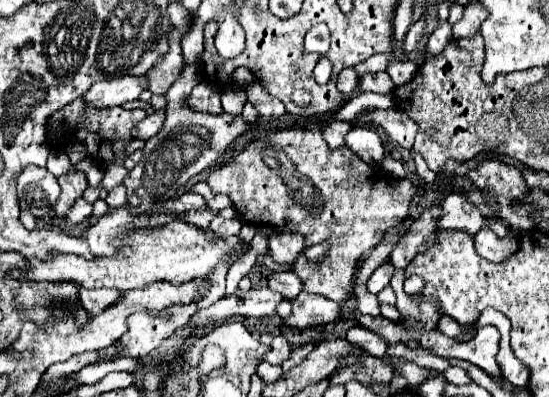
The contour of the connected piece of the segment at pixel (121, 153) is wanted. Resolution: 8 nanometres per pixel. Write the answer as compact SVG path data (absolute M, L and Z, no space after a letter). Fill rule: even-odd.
M79 99L79 101L73 101L73 103L65 105L61 111L57 111L57 113L53 113L53 115L49 117L49 121L47 121L47 131L55 131L55 129L59 129L59 127L65 125L65 137L67 137L69 141L79 141L79 143L85 147L87 155L89 155L91 159L95 159L97 163L101 163L101 167L103 167L101 185L95 187L95 191L93 191L93 189L87 189L87 191L83 193L83 197L85 197L87 203L95 203L95 201L99 199L101 189L105 189L105 191L109 193L113 187L117 187L117 185L127 177L129 171L123 167L123 163L125 163L125 159L127 159L127 155L125 155L125 153L127 153L127 147L129 147L129 143L135 139L135 137L131 135L131 129L133 129L139 121L143 121L145 115L147 115L147 113L145 113L143 109L131 109L131 111L129 111L129 109L123 109L123 107L91 109L91 105L87 105L85 99Z

